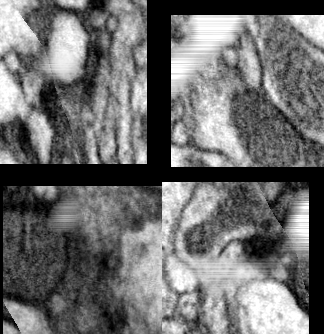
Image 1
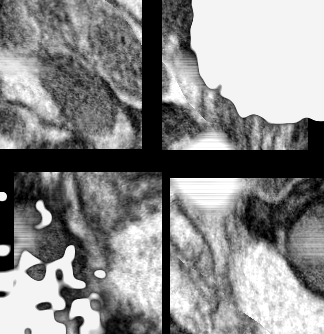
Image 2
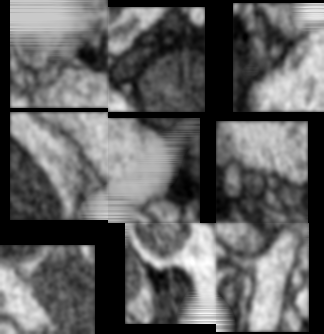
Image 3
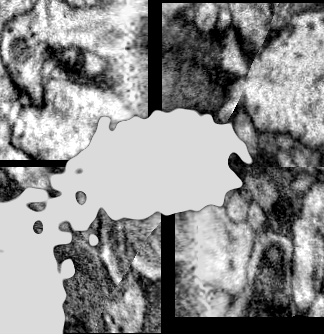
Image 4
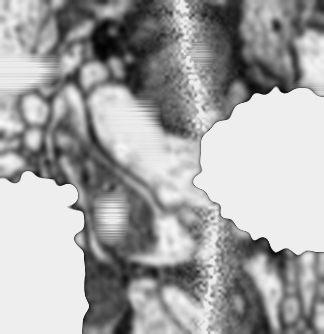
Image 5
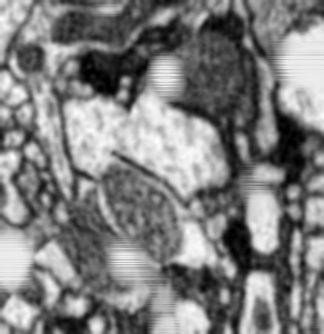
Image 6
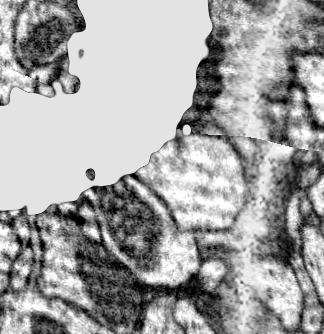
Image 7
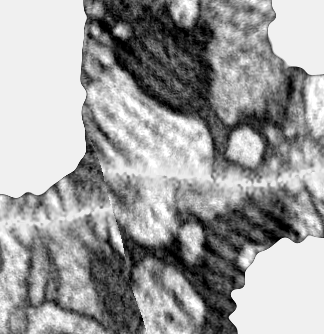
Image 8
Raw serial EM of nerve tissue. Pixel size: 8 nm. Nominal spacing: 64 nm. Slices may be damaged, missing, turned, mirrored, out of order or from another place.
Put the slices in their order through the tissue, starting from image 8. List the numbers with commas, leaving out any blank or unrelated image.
8, 7, 5, 1, 6, 2, 4, 3

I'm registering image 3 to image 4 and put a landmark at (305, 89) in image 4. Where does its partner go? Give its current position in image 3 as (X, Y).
(287, 133)

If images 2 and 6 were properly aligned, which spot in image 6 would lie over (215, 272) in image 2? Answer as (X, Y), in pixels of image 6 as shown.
(37, 117)

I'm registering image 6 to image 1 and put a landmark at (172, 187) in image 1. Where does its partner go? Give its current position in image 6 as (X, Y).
(9, 6)

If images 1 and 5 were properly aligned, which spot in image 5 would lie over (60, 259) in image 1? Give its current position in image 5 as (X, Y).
(226, 67)

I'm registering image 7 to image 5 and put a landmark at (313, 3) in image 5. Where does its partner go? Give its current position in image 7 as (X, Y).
(301, 11)

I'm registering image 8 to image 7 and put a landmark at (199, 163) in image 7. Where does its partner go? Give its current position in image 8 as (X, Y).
(173, 137)

